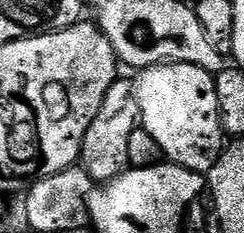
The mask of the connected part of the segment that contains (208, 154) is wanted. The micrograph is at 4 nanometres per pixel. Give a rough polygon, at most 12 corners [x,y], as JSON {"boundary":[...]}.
{"boundary":[[136,74],[140,128],[174,165],[208,175],[227,144],[214,74]]}

